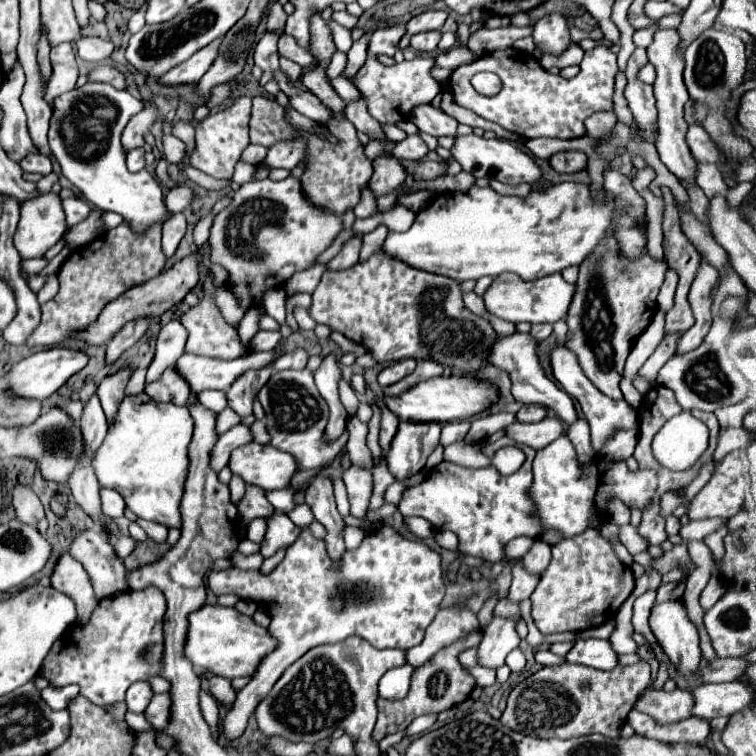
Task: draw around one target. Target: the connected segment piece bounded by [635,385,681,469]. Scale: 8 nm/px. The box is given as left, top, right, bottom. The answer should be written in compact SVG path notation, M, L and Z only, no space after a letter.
M655 385L651 391L645 393L641 407L639 407L639 443L635 449L635 457L641 465L651 469L659 467L659 463L651 455L643 455L643 451L651 451L651 441L655 433L663 427L663 423L681 413L681 405L675 401L671 389L663 385Z

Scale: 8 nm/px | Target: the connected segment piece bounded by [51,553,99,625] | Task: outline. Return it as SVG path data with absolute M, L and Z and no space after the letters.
M63 553L59 557L55 569L53 569L51 585L57 591L67 593L75 601L75 605L77 605L77 623L85 625L99 601L93 595L89 575L85 573L83 565L79 561L75 561L69 553Z

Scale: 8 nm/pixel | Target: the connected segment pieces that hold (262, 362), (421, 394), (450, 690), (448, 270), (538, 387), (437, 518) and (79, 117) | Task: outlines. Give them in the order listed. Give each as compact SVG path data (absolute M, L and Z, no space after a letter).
M275 349L271 351L253 351L241 359L233 361L219 361L209 357L197 357L197 355L181 355L175 369L185 377L189 383L189 389L193 395L205 391L205 389L229 389L233 379L243 375L245 371L253 367L269 367L279 353Z
M435 377L429 381L421 381L419 385L407 389L401 395L383 395L385 405L395 411L399 421L411 423L447 423L457 419L469 419L475 413L481 413L497 399L497 389L489 383L481 383L469 377Z
M473 631L473 635L467 635L465 639L461 639L461 643L453 643L451 647L443 647L441 651L437 651L429 663L417 667L411 675L411 689L407 693L405 699L393 701L393 703L385 703L385 699L377 701L379 707L379 717L373 729L373 739L381 741L385 735L403 731L409 727L409 723L425 713L441 713L445 709L451 709L459 703L463 703L471 691L475 689L475 679L473 675L461 667L459 663L459 653L469 649L469 647L477 647L481 643L481 631Z
M559 183L545 191L531 191L527 199L519 197L505 197L495 193L491 187L477 187L473 185L467 193L455 191L451 193L439 193L435 199L427 203L425 209L421 209L415 217L415 223L405 233L389 231L387 239L383 241L381 251L397 261L407 263L409 267L437 273L451 277L455 281L467 281L467 279L479 279L483 275L497 277L505 271L511 271L519 275L525 281L533 281L545 275L551 275L555 271L563 271L569 265L579 265L591 249L599 243L599 239L607 233L609 223L615 221L615 237L619 241L621 253L625 257L639 257L643 247L647 245L647 237L641 229L633 227L633 221L613 211L613 203L603 195L597 203L589 197L589 185L587 183Z
M515 333L513 337L499 337L499 341L493 345L491 363L509 373L511 383L513 383L511 393L519 403L535 403L535 405L553 409L567 425L571 425L577 419L573 399L545 375L541 361L539 361L539 343L529 333Z
M519 445L525 453L525 463L517 473L503 477L495 467L467 469L451 461L439 463L426 479L406 489L398 504L403 517L419 516L427 519L435 529L449 529L459 537L459 553L475 555L489 563L499 563L505 559L505 545L519 537L537 537L541 525L535 517L533 503L527 499L527 487L533 481L531 461L535 449Z
M85 83L79 89L67 91L55 99L49 147L59 161L63 175L85 195L85 199L99 211L113 211L123 215L133 233L145 233L153 225L163 225L169 219L169 209L161 197L157 179L147 173L129 173L125 167L125 153L121 147L121 131L127 121L141 111L143 101L127 91L119 91L107 83Z

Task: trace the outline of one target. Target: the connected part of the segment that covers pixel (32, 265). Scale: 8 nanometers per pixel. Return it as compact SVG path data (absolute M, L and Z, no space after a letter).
M45 257L23 261L23 269L25 269L27 273L31 273L31 275L37 275L37 273L41 273L41 271L43 271L47 265L49 265L49 259L45 259Z

